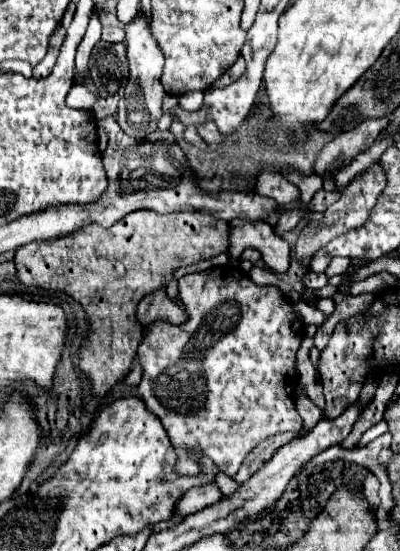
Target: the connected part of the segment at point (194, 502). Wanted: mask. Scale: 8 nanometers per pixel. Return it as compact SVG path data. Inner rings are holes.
M218 486L194 488L194 490L190 490L190 492L186 492L186 494L182 496L182 502L178 502L178 510L176 510L176 512L178 512L178 514L184 514L184 516L194 514L194 512L198 512L198 510L202 510L202 508L218 502L220 496L222 496L222 494L220 494Z

